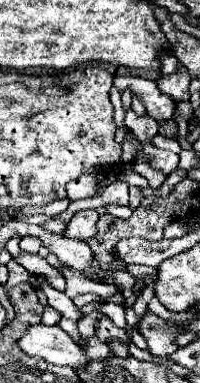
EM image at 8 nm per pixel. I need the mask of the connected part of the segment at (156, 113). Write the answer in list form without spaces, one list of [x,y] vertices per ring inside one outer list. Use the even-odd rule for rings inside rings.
[[[117,75],[117,77],[113,77],[113,85],[121,93],[125,89],[131,89],[131,93],[135,97],[139,97],[143,101],[143,105],[147,107],[147,115],[153,117],[155,121],[175,119],[175,113],[177,113],[175,101],[171,101],[171,97],[163,95],[153,81],[147,81],[141,77],[119,77]]]

